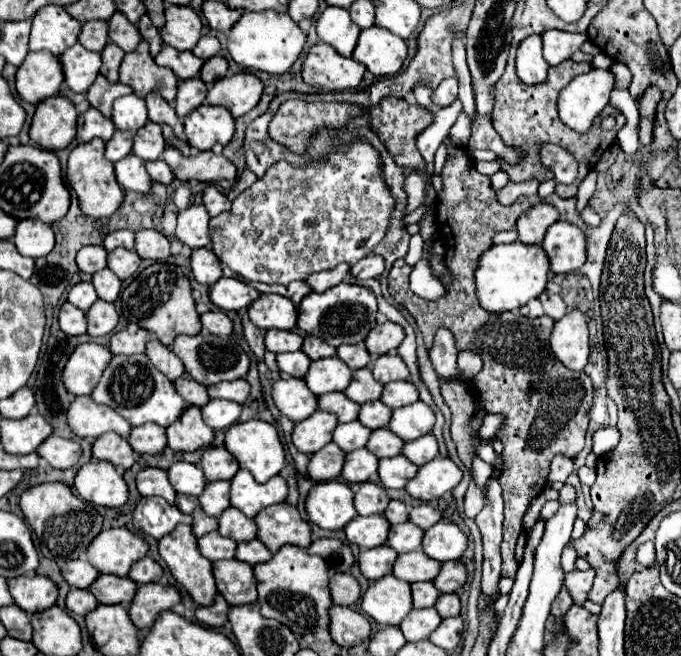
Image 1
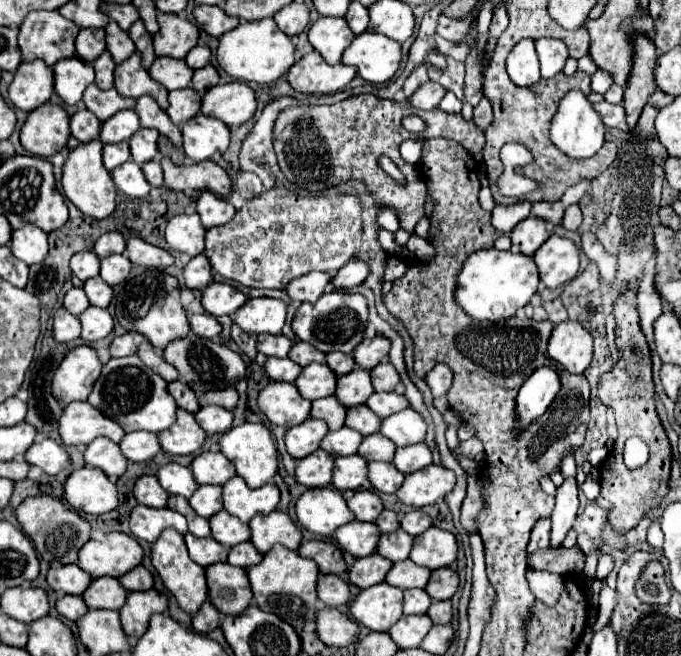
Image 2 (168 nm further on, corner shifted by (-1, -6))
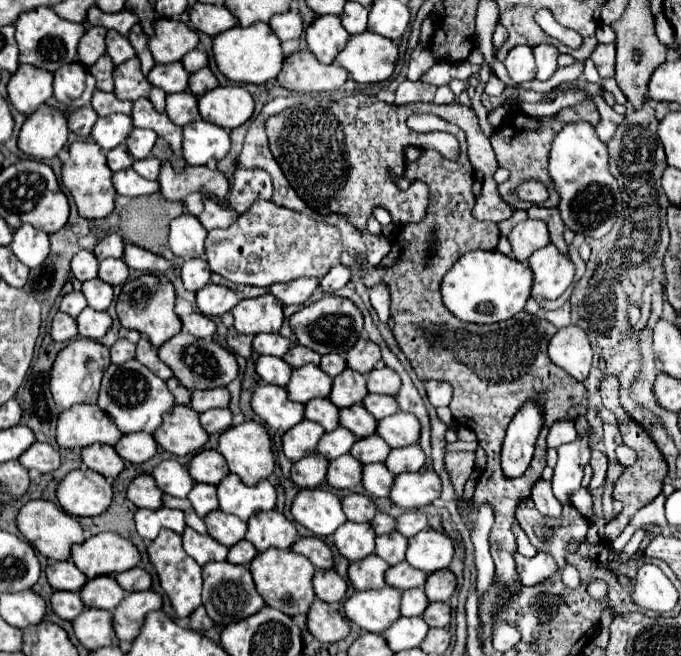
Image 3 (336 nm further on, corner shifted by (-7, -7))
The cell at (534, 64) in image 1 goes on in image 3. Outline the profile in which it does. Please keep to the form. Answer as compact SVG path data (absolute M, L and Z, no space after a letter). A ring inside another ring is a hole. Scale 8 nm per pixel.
M515 46L509 50L507 58L503 60L507 74L513 82L529 82L535 78L535 58L531 46Z

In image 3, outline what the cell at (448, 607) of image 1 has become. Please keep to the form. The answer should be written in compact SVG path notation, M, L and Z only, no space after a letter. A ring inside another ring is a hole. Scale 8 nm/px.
M431 602L423 612L423 620L429 628L447 628L451 620L451 606L445 602Z

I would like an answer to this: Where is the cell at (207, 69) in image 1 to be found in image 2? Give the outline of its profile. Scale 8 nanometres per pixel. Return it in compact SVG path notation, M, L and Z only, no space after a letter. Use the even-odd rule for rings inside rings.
M209 63L209 65L205 65L205 67L201 67L201 69L195 71L193 81L191 81L191 87L193 87L195 91L199 91L199 93L205 93L209 87L213 87L213 85L217 85L217 83L219 83L219 73L217 73L217 69Z

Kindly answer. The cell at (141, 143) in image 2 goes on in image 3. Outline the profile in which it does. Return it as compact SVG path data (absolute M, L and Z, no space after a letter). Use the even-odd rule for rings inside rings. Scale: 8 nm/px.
M135 128L127 138L127 148L129 148L129 152L133 154L135 160L141 160L141 158L147 158L151 154L155 140L157 140L155 132Z

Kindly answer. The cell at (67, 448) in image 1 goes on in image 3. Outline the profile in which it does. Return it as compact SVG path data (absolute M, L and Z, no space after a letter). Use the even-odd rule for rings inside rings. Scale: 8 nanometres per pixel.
M35 442L27 452L23 452L23 456L19 456L19 462L27 470L37 468L39 472L47 474L47 472L53 472L61 466L61 456L59 456L59 450L53 448L51 444Z

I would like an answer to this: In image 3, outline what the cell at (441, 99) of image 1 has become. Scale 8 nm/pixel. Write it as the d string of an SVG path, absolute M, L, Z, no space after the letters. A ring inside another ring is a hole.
M405 80L399 84L395 92L395 104L409 104L409 102L433 102L437 92L437 86L423 84L423 82L411 82Z

